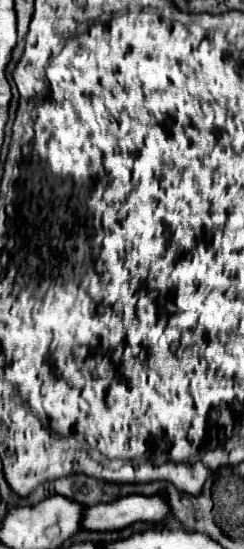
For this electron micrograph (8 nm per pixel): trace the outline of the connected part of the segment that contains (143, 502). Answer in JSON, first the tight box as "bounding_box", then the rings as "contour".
{"bounding_box":[81,496,169,532],"contour":[[[125,496],[111,504],[97,504],[83,510],[81,528],[89,532],[121,530],[133,522],[159,522],[169,516],[169,506],[163,496]]]}

